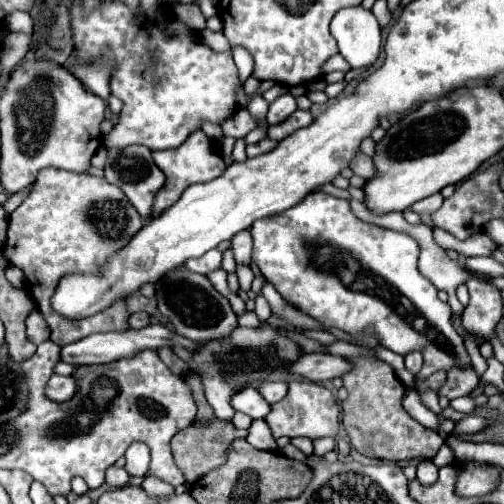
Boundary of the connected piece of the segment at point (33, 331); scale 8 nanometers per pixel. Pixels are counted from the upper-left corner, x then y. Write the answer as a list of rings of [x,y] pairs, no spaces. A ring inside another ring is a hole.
[[[37,309],[32,311],[35,312],[31,312],[25,320],[26,334],[27,338],[38,346],[49,339],[50,330],[42,314]]]

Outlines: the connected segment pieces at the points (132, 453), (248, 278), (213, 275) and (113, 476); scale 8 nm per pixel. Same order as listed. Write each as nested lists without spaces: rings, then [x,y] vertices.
[[[131,444],[131,448],[127,448],[125,452],[125,458],[127,458],[127,464],[125,464],[125,470],[131,474],[131,476],[145,476],[147,470],[149,470],[149,448],[145,444]]]
[[[237,264],[237,276],[239,276],[239,286],[241,290],[249,290],[251,288],[251,282],[253,282],[253,272],[249,266],[245,264]]]
[[[223,268],[209,272],[207,278],[209,278],[209,282],[213,284],[213,288],[215,288],[219,294],[223,294],[227,300],[235,300],[235,298],[239,298],[237,294],[233,294],[233,292],[229,290],[229,284],[227,284],[227,272],[225,272]]]
[[[111,466],[111,468],[107,470],[107,478],[105,478],[105,482],[111,484],[111,486],[123,488],[123,486],[129,484],[129,480],[131,480],[131,476],[129,476],[123,468],[113,468],[113,466]]]

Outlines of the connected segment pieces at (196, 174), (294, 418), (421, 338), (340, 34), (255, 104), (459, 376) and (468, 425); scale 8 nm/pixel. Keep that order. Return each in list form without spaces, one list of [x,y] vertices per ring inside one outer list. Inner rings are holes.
[[[195,132],[195,134],[193,134],[191,138],[187,138],[179,148],[153,152],[153,160],[155,160],[155,164],[161,168],[161,172],[167,176],[167,182],[165,182],[165,186],[155,194],[151,218],[159,216],[163,210],[167,210],[171,204],[175,204],[187,186],[197,184],[197,182],[209,182],[209,180],[221,176],[223,170],[227,168],[225,162],[223,162],[223,158],[221,158],[219,152],[217,152],[213,140],[209,140],[203,132]]]
[[[293,380],[289,382],[287,396],[271,406],[271,412],[265,420],[273,432],[273,438],[307,436],[313,440],[319,436],[335,436],[339,430],[339,414],[341,414],[341,408],[335,402],[335,396],[331,390],[314,382]]]
[[[311,192],[293,208],[253,222],[251,236],[253,258],[257,260],[263,276],[297,310],[309,314],[325,326],[341,328],[347,334],[373,330],[375,334],[379,334],[381,346],[401,356],[415,350],[421,352],[425,364],[419,372],[419,378],[427,378],[439,370],[449,372],[453,368],[471,368],[471,358],[467,354],[465,342],[451,326],[449,304],[437,298],[435,286],[427,278],[419,276],[419,244],[411,236],[359,220],[351,212],[347,200],[335,198],[325,192]]]
[[[363,6],[339,10],[331,20],[331,34],[351,68],[367,68],[379,58],[381,28],[371,10]]]
[[[255,96],[253,100],[251,100],[251,104],[247,106],[247,110],[249,110],[249,114],[257,120],[257,124],[259,124],[259,128],[267,128],[269,124],[267,124],[267,120],[265,120],[265,114],[267,114],[267,108],[269,108],[269,104],[261,98],[261,96]]]
[[[471,368],[471,372],[449,372],[447,382],[441,388],[441,396],[447,396],[449,400],[459,396],[469,396],[479,384],[479,376]]]
[[[465,416],[457,422],[455,430],[453,430],[453,436],[461,436],[461,434],[467,434],[467,432],[479,432],[481,428],[485,426],[485,420],[479,418],[479,416]]]

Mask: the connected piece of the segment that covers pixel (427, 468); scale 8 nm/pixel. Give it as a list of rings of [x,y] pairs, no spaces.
[[[429,460],[419,462],[419,466],[417,466],[417,480],[421,484],[427,484],[427,486],[435,484],[437,482],[437,466],[433,462],[429,462]]]

